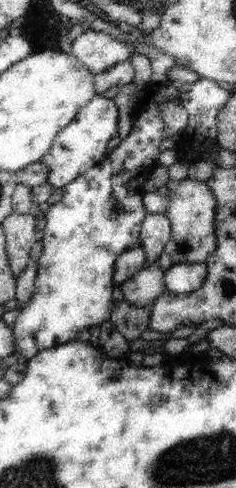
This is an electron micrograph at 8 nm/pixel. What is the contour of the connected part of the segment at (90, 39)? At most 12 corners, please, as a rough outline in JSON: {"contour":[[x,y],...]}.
{"contour":[[88,29],[71,43],[94,75],[138,55],[114,37]]}

